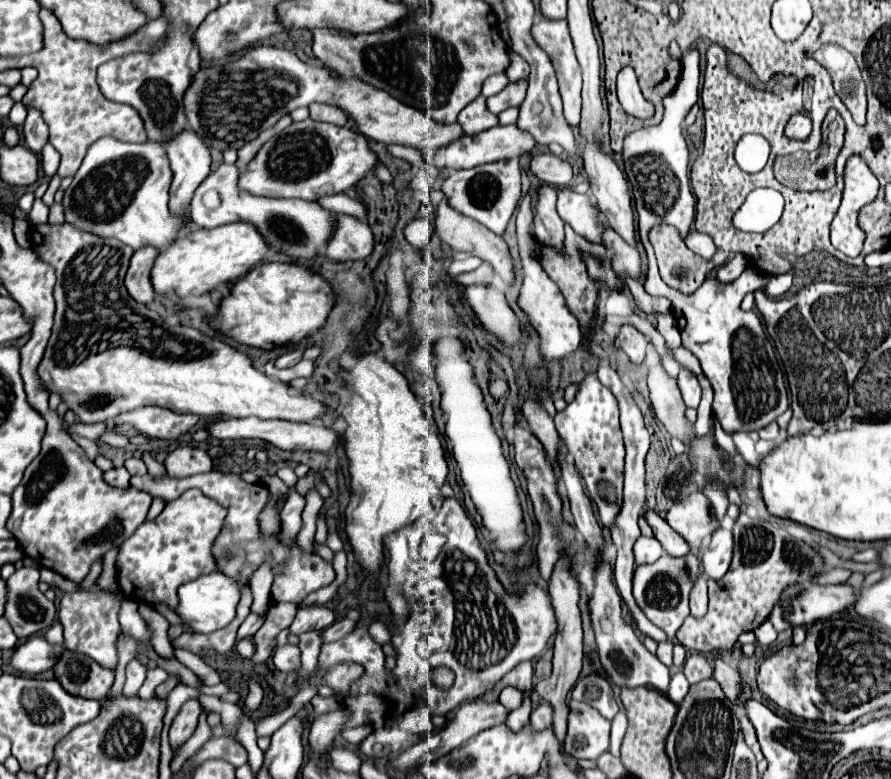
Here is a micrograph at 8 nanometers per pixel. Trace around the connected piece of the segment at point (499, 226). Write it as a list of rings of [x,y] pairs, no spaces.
[[[508,159],[508,161],[478,165],[472,169],[450,171],[450,175],[442,183],[442,193],[446,195],[448,205],[452,209],[476,219],[490,231],[502,235],[520,201],[519,159]]]

